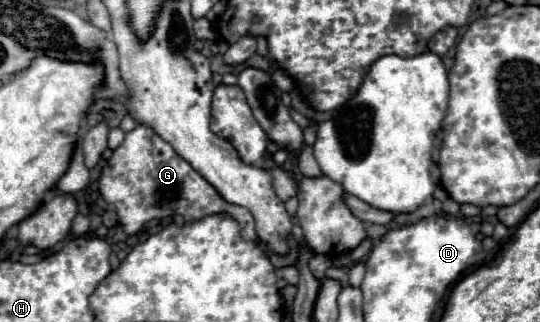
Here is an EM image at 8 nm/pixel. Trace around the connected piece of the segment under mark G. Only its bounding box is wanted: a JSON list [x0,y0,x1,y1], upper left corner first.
[100,125,260,243]

